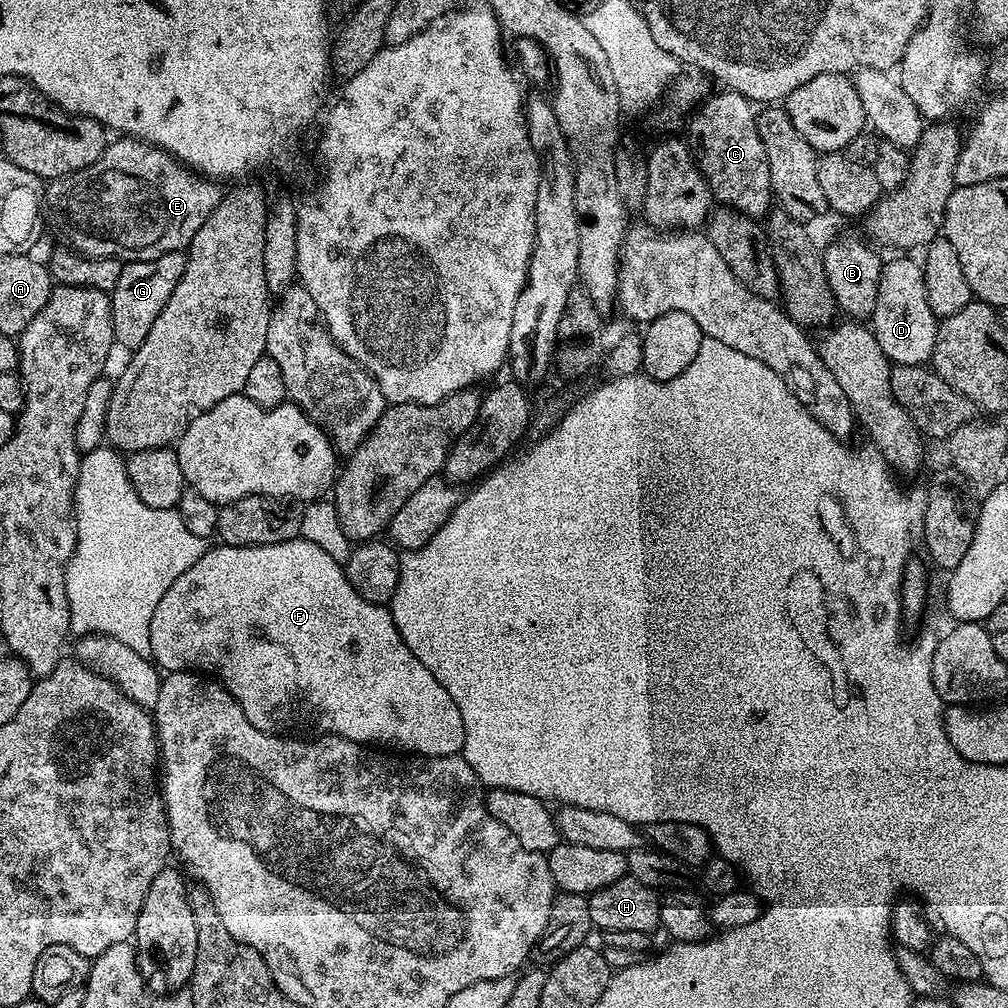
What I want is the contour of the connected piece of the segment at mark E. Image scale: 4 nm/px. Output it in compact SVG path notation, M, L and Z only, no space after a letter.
M116 138L90 166L51 181L44 190L43 207L47 219L52 219L53 226L80 255L131 262L187 249L194 234L202 230L202 222L218 206L221 195L219 183L182 166L169 152L135 138Z

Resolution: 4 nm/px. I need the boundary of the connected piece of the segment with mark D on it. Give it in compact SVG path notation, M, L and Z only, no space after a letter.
M892 260L880 269L880 285L878 286L878 302L870 317L872 333L878 338L878 346L882 346L882 354L893 364L927 365L932 359L938 317L931 312L927 302L927 288L924 285L924 269L912 260Z

